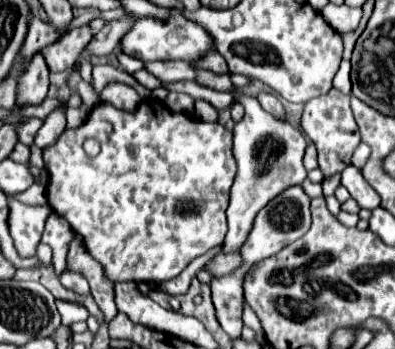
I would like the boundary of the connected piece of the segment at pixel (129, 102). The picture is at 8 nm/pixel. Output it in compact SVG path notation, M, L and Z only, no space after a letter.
M113 83L103 89L103 101L121 109L121 111L129 111L141 103L141 97L129 85Z

